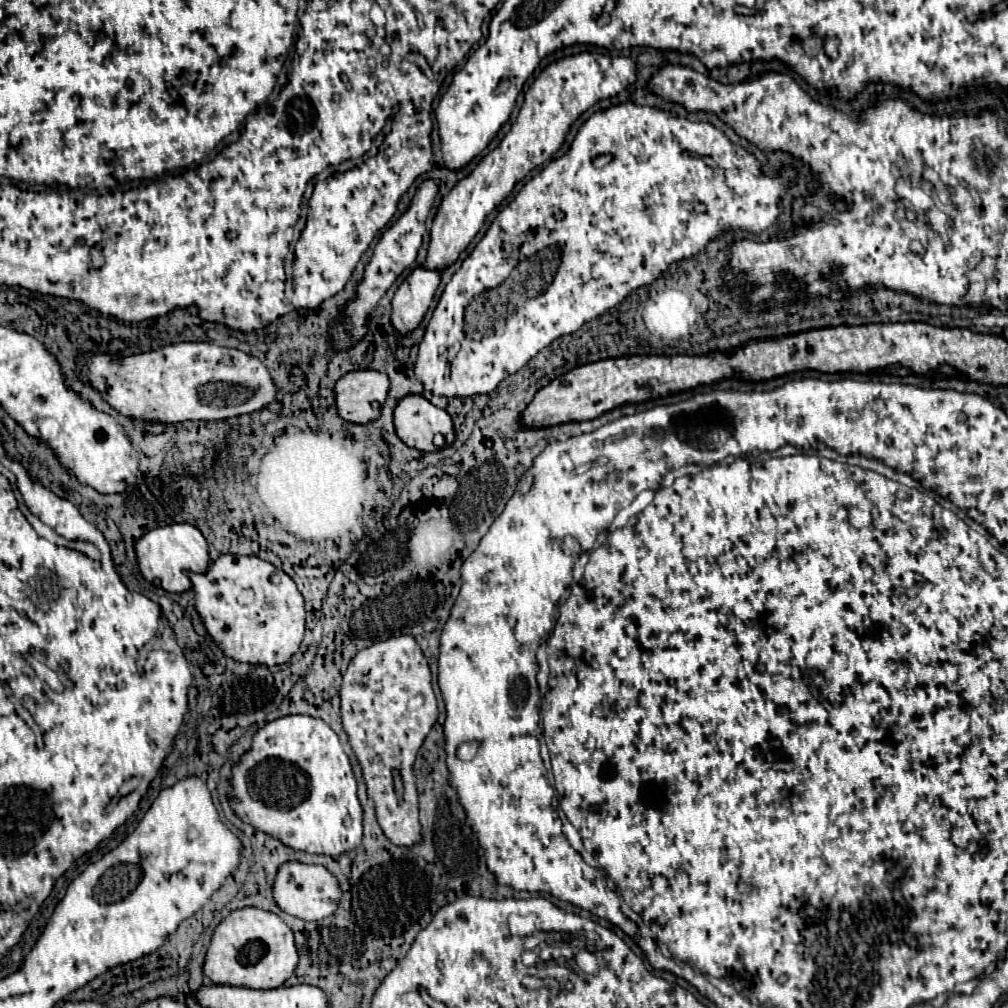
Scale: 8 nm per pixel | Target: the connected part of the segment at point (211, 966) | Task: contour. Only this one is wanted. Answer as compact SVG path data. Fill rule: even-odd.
M242 907L232 911L214 931L204 975L216 985L234 985L250 989L276 989L294 973L298 951L292 929L274 913L258 907Z

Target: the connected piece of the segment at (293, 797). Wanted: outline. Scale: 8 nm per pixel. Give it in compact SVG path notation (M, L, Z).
M288 715L264 725L254 735L254 747L232 771L232 791L238 801L230 801L230 805L242 821L280 839L296 851L342 855L360 845L364 811L358 801L358 783L338 735L322 719L310 715Z

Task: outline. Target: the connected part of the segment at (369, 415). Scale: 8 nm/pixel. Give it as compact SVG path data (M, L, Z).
M362 369L344 375L336 383L338 415L350 423L370 423L380 417L388 397L390 379L386 373Z

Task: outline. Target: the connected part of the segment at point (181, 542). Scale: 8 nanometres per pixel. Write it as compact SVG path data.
M174 523L148 531L144 537L138 539L136 555L144 579L170 593L188 591L192 587L188 573L206 573L210 563L208 543L200 529L192 527L190 523Z

